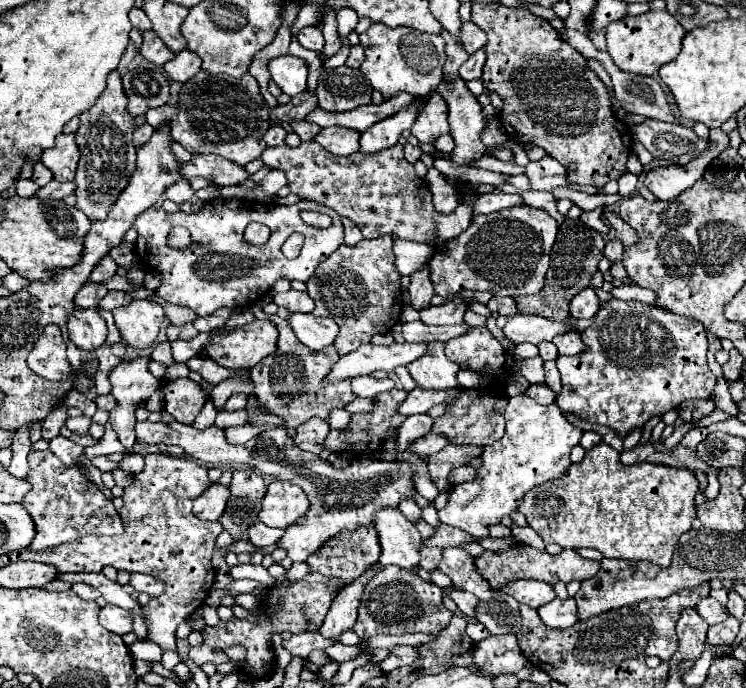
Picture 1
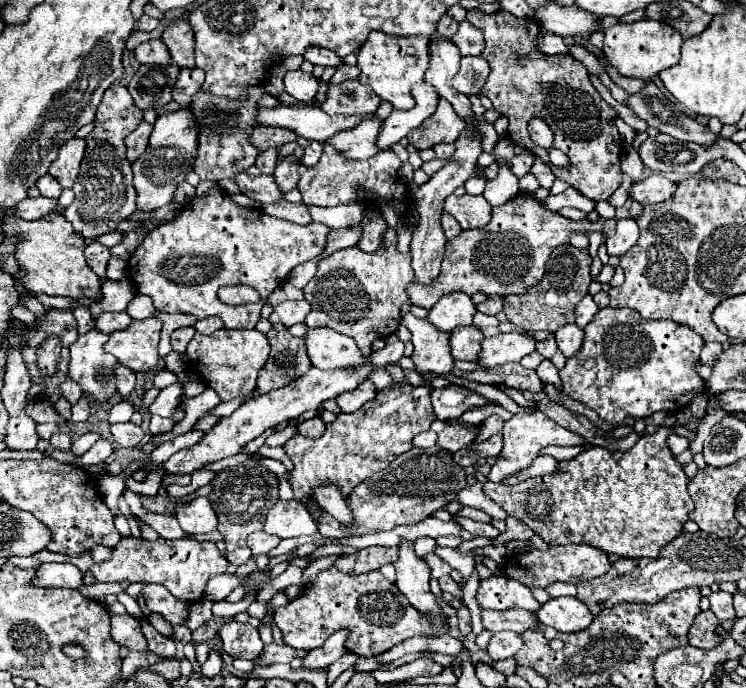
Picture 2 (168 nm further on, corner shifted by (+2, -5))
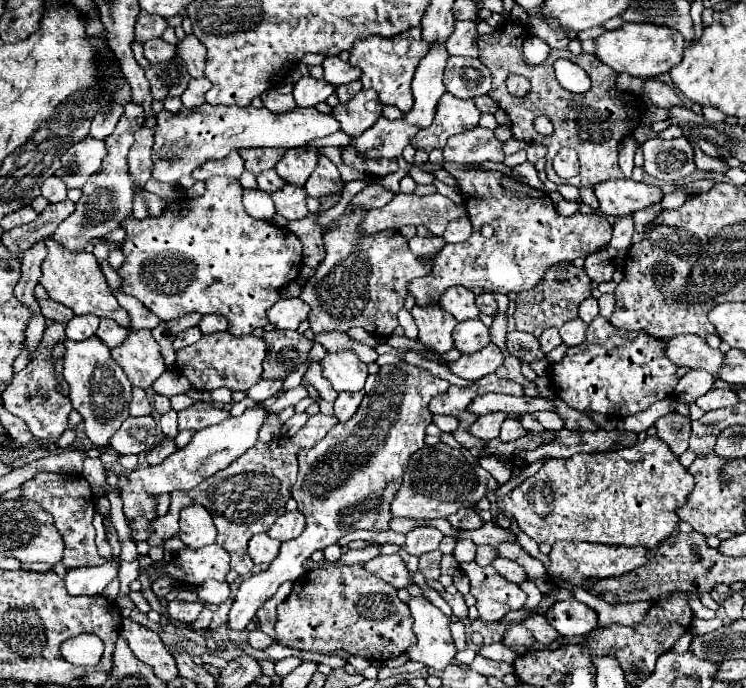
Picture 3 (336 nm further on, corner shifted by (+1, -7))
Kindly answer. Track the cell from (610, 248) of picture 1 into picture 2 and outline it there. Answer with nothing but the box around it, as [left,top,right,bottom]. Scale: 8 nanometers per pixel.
[606,217,638,257]

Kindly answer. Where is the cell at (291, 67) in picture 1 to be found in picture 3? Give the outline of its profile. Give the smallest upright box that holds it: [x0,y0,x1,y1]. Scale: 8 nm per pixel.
[293,75,335,107]

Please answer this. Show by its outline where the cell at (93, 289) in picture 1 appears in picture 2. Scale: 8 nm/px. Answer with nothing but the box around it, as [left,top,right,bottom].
[74,307,94,333]

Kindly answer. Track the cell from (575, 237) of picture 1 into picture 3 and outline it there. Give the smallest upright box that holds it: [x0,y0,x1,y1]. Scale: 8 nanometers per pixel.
[513,263,591,337]

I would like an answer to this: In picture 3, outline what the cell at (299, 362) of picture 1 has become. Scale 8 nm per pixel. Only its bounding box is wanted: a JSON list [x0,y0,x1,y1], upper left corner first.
[263,331,313,379]

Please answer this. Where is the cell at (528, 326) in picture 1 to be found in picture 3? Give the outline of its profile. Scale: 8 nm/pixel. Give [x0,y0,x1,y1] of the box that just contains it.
[447,343,503,381]

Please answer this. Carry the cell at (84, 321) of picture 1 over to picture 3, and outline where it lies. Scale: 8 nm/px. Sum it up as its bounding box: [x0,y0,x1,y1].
[63,337,133,449]

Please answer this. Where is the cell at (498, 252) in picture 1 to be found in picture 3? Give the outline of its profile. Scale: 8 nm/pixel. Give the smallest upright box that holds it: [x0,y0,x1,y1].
[409,127,611,305]

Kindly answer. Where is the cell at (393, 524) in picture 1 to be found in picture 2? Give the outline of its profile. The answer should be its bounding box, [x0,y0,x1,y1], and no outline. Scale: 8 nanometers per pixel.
[392,541,442,613]

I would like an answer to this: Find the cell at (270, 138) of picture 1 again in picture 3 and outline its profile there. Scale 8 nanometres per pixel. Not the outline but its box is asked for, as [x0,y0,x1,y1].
[257,169,283,193]

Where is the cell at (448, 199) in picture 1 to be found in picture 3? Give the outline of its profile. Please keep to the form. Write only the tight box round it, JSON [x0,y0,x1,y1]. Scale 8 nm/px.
[443,217,473,243]

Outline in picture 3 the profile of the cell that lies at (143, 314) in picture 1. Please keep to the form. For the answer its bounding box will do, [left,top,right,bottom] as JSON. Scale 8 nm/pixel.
[111,329,167,389]

